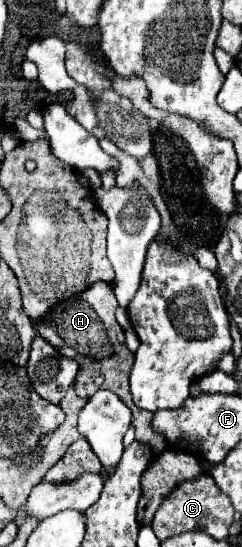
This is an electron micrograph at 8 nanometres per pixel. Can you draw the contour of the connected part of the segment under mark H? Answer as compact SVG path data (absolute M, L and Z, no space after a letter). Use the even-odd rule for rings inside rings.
M95 283L91 289L83 291L83 295L73 297L69 301L63 301L57 307L57 317L49 315L45 321L35 323L35 331L37 331L37 335L43 335L47 341L57 345L57 349L59 349L59 339L61 339L61 343L67 349L63 355L67 355L67 357L71 357L71 359L75 359L79 363L79 375L77 375L77 381L75 381L75 391L77 391L79 397L89 399L99 389L109 389L115 395L119 395L119 399L133 413L133 423L131 425L135 429L137 441L147 443L151 447L153 457L159 457L159 453L163 453L163 449L167 449L167 439L161 433L155 433L151 429L153 413L135 407L135 403L131 401L131 393L129 393L129 387L127 387L127 375L129 375L129 369L131 369L133 353L127 349L123 329L115 321L115 309L117 307L119 307L119 303L117 303L117 299L113 295L111 285L109 283ZM99 375L103 375L105 381L101 385L95 385L95 379Z

